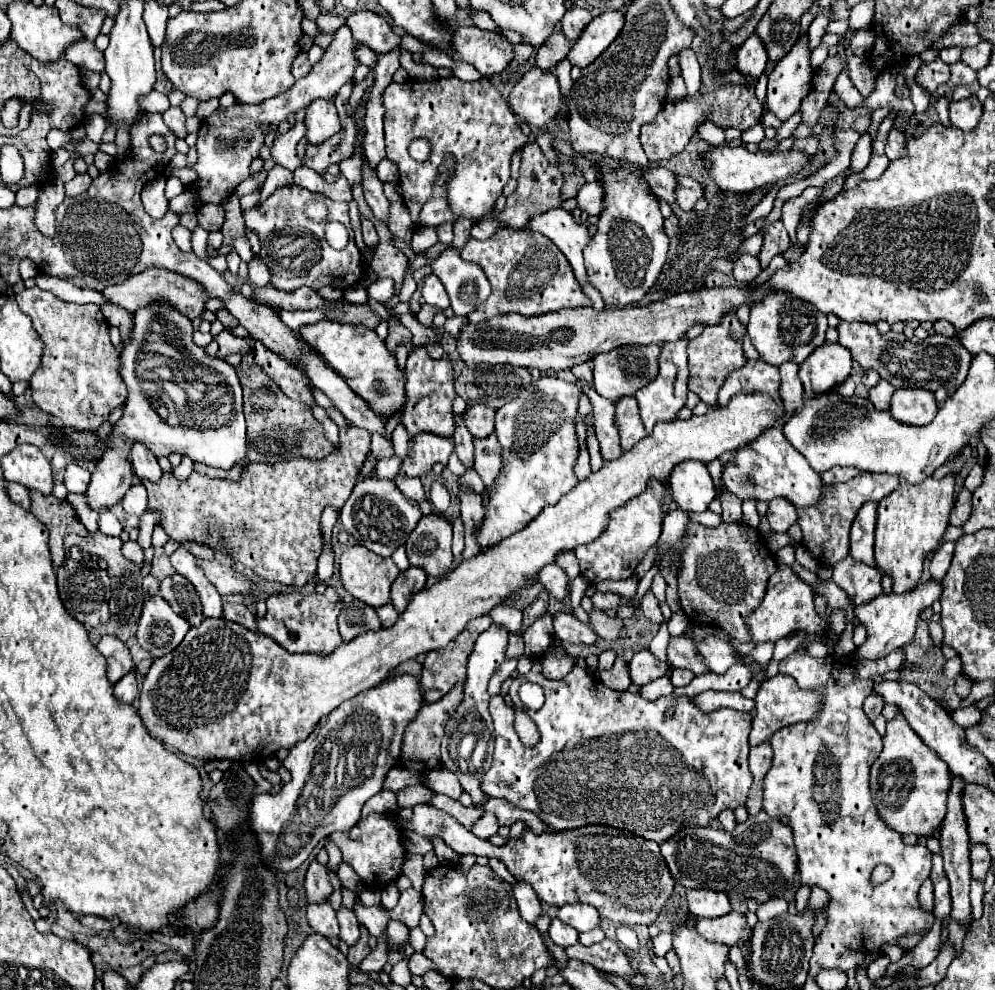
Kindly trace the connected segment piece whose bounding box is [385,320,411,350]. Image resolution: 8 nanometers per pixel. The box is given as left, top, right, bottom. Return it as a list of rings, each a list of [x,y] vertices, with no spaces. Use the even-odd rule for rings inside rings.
[[[391,320],[389,322],[389,328],[391,328],[391,334],[389,334],[389,338],[385,340],[385,344],[391,348],[391,350],[395,350],[397,348],[397,344],[409,344],[411,342],[411,332],[409,330],[405,330],[397,320]]]

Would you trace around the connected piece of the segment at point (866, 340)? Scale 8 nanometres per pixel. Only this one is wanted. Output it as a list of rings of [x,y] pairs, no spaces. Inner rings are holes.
[[[839,322],[837,326],[839,342],[851,350],[853,360],[859,362],[861,368],[877,370],[883,380],[893,384],[895,388],[925,388],[935,392],[937,388],[947,388],[953,394],[967,378],[967,370],[971,364],[969,352],[961,348],[957,336],[947,338],[941,334],[933,334],[927,340],[905,338],[905,334],[887,332],[879,334],[875,324],[861,324],[861,322]]]

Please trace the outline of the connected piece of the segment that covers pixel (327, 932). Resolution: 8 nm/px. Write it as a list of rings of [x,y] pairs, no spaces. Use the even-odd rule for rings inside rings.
[[[329,902],[309,904],[307,906],[307,922],[315,932],[323,934],[325,938],[335,938],[337,932],[339,932],[337,916],[335,916],[335,910]]]

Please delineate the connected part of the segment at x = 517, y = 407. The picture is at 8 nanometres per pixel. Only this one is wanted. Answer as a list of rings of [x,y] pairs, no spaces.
[[[543,376],[537,382],[533,382],[527,390],[521,392],[519,398],[507,402],[497,410],[495,420],[495,434],[499,438],[499,444],[503,446],[503,460],[501,460],[501,472],[495,480],[495,484],[487,490],[487,512],[483,520],[475,528],[477,544],[481,550],[491,548],[505,540],[507,536],[523,530],[547,504],[557,504],[561,496],[565,496],[575,484],[575,458],[577,458],[577,436],[575,436],[575,416],[577,416],[577,404],[579,404],[581,388],[579,384],[569,384],[559,378]]]

